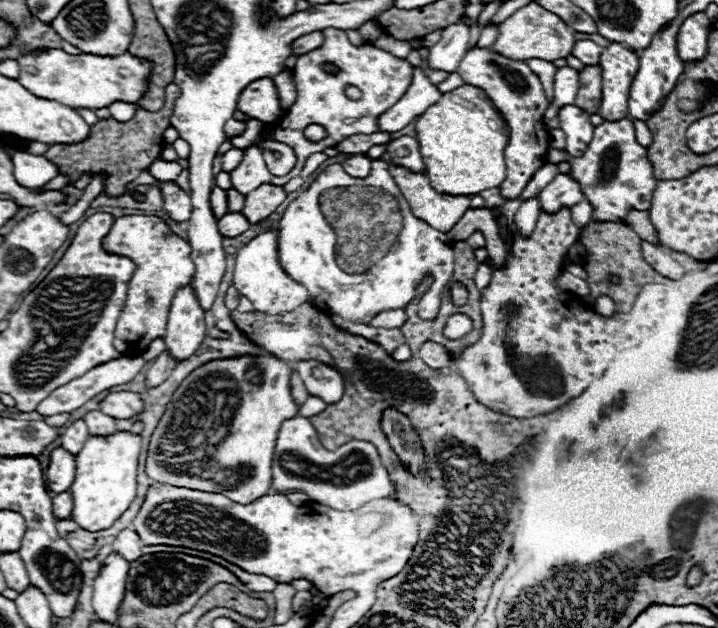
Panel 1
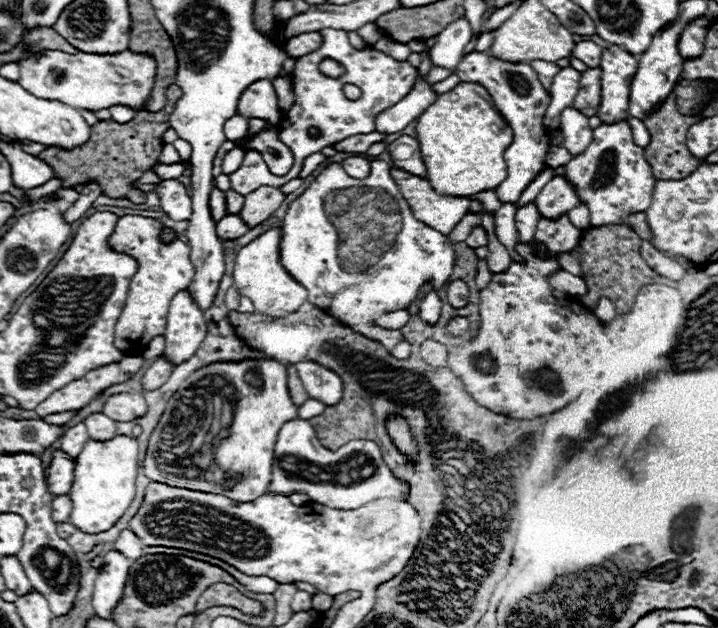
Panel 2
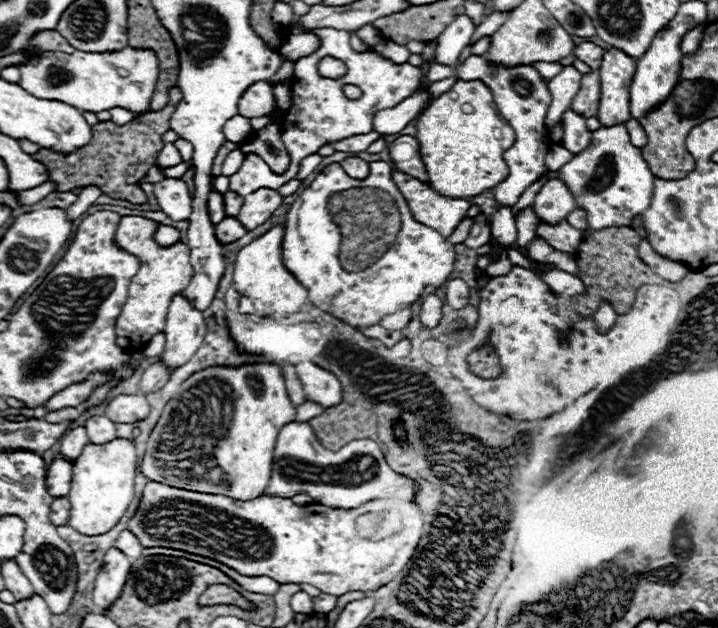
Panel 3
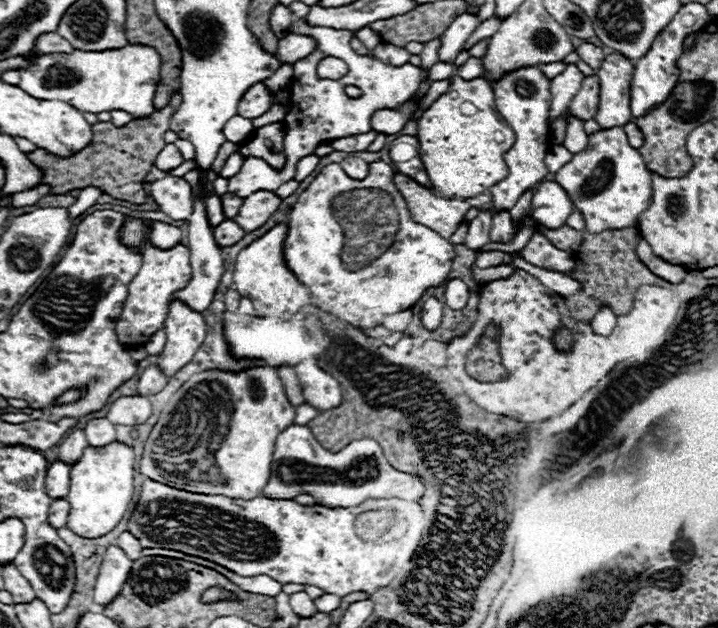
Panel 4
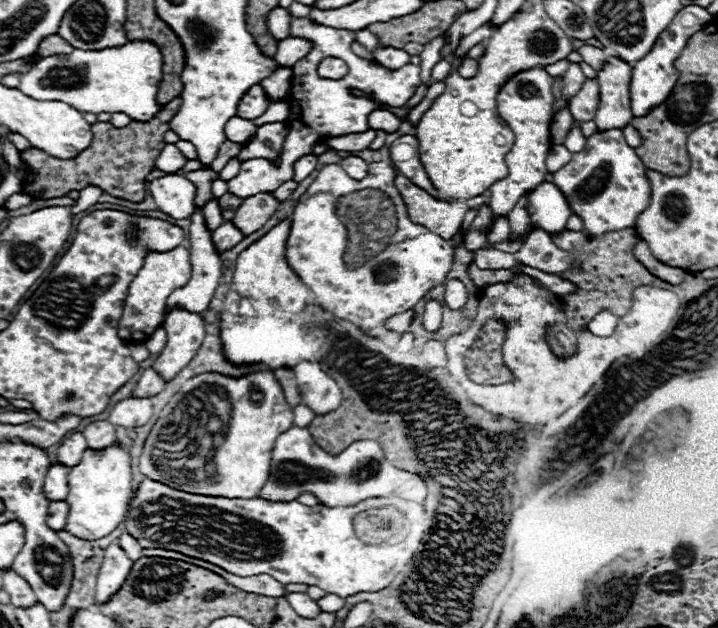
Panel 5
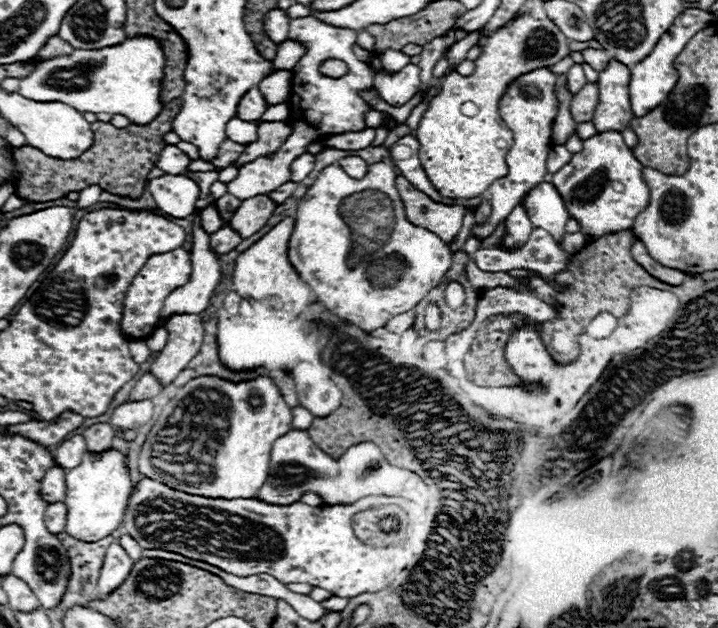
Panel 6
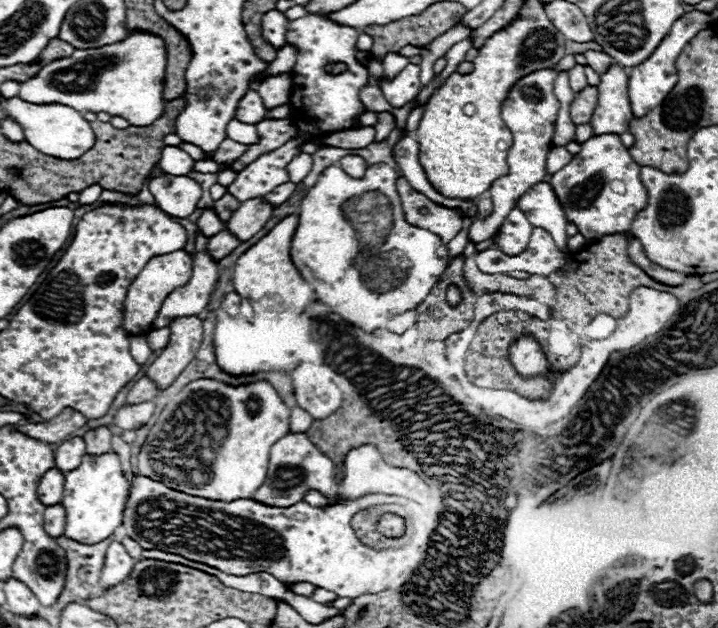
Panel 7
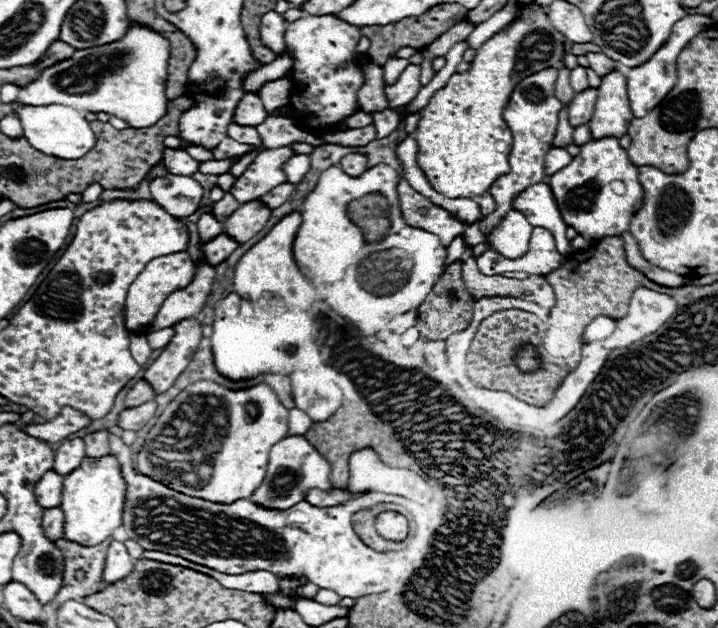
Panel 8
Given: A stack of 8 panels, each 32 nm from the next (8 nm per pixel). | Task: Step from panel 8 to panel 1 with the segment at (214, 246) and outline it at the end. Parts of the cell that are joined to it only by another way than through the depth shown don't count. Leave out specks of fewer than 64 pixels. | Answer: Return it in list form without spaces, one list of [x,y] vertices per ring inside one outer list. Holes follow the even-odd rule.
[[[228,212],[218,220],[218,224],[222,236],[238,236],[240,232],[246,232],[250,228],[248,218],[242,212]]]

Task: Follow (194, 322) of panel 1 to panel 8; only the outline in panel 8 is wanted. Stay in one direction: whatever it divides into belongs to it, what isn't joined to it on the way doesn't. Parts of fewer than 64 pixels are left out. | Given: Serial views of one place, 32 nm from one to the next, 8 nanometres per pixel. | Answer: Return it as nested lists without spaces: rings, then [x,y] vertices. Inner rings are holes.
[[[196,318],[176,322],[172,330],[174,330],[172,340],[164,348],[164,352],[152,362],[144,376],[156,388],[158,394],[168,390],[176,382],[176,378],[190,364],[202,340],[202,326]]]

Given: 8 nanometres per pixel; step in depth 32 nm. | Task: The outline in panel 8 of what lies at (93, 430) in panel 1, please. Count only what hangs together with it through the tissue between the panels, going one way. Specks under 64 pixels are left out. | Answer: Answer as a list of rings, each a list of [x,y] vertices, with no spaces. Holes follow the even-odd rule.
[[[98,430],[98,432],[86,434],[84,442],[86,442],[86,456],[100,458],[100,456],[110,454],[110,432],[108,430]]]

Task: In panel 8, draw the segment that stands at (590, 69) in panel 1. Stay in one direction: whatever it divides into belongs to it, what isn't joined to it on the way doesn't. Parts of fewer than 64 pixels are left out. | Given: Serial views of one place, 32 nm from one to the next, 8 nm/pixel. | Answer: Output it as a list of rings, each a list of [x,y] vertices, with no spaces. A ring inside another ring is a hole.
[[[586,88],[584,92],[574,96],[574,100],[570,102],[570,108],[568,108],[568,118],[574,128],[590,122],[590,116],[596,106],[596,96],[598,96],[596,88]]]

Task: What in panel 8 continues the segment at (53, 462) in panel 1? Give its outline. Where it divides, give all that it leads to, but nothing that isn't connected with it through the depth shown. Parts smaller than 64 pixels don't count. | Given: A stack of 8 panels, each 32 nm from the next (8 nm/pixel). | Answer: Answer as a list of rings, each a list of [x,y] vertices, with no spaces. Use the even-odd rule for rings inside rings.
[[[54,470],[44,474],[40,478],[40,484],[36,484],[36,498],[44,508],[54,508],[62,500],[62,476]]]

